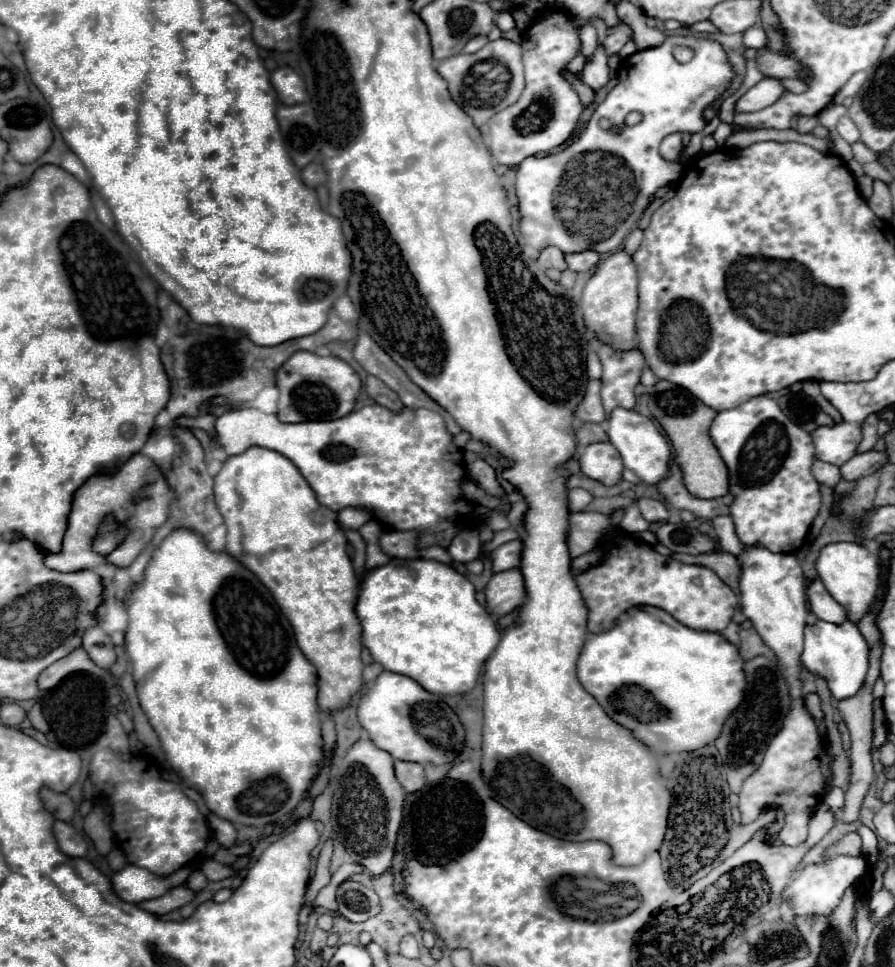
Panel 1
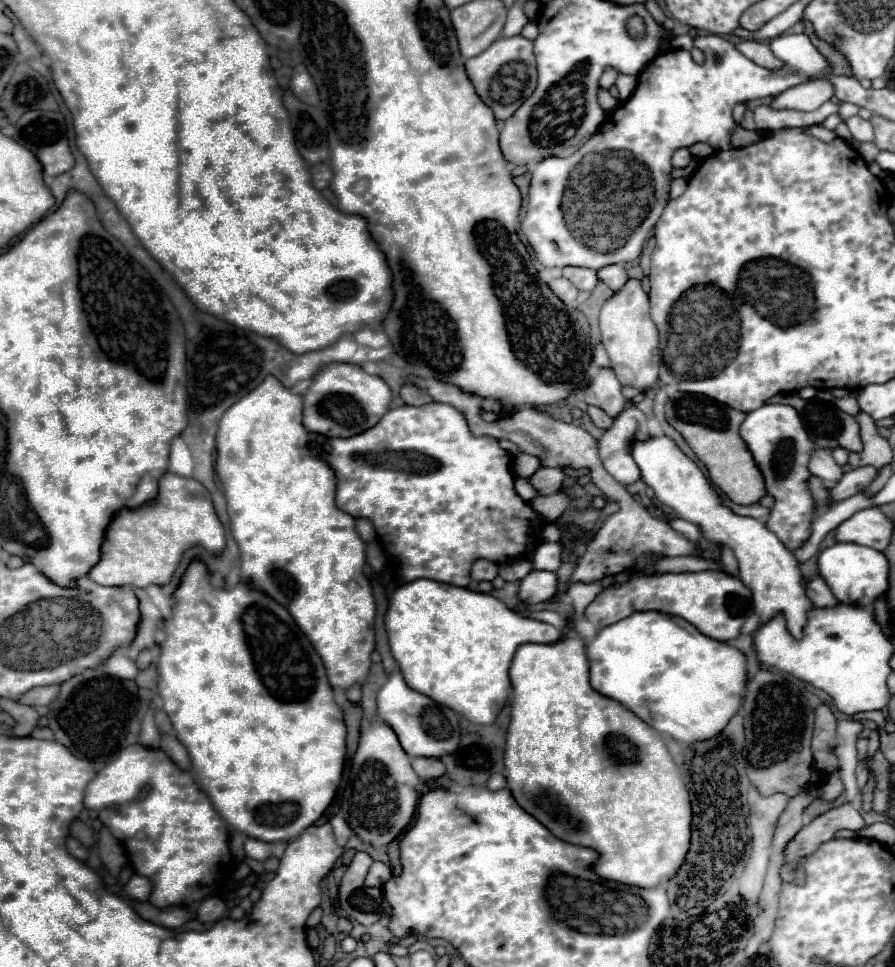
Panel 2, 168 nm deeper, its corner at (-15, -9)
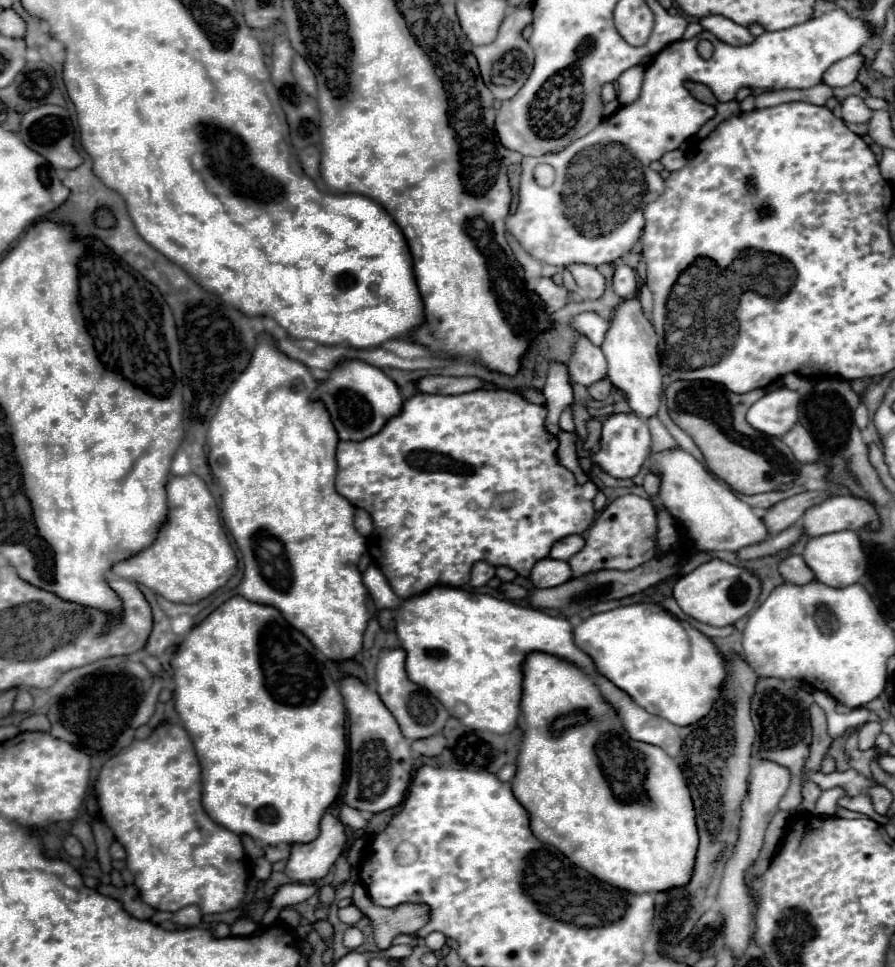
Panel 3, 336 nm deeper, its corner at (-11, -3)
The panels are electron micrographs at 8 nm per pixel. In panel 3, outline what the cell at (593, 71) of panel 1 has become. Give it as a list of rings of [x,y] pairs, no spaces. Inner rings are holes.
[[[633,66],[619,76],[619,80],[617,80],[619,82],[619,96],[617,96],[617,100],[619,100],[621,106],[627,106],[627,104],[631,104],[639,98],[643,74],[645,74],[643,66]]]

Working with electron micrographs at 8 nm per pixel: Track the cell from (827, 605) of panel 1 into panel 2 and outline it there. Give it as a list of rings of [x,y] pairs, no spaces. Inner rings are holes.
[[[815,576],[807,584],[807,596],[813,602],[813,606],[817,606],[817,608],[833,608],[835,604],[839,604],[821,576]]]

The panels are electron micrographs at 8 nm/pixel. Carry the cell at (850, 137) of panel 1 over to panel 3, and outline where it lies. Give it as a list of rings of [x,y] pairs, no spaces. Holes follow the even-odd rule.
[[[847,96],[843,100],[843,120],[845,122],[855,122],[855,124],[869,122],[871,114],[873,114],[873,110],[867,108],[867,104],[861,96]]]

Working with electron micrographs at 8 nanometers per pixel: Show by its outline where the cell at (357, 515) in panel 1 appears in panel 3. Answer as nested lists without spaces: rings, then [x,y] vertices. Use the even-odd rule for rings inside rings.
[[[355,510],[355,528],[361,536],[371,534],[371,516],[365,510]]]

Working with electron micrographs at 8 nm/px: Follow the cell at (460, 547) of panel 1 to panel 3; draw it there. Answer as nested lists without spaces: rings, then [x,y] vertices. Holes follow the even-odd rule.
[[[477,562],[477,564],[473,566],[473,572],[471,572],[471,586],[481,588],[481,586],[485,586],[493,576],[495,576],[495,566],[491,566],[491,564],[487,564],[487,562]]]

